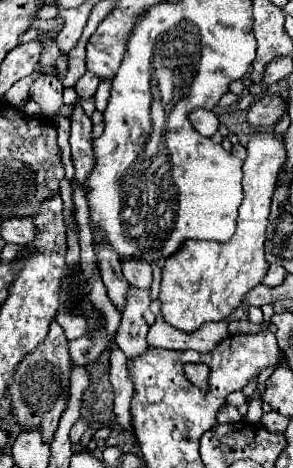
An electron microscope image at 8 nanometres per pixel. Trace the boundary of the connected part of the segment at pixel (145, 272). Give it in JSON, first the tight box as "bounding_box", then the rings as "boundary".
{"bounding_box":[122,261,152,289],"boundary":[[[122,261],[122,273],[138,289],[150,289],[152,285],[152,267],[146,261]]]}

